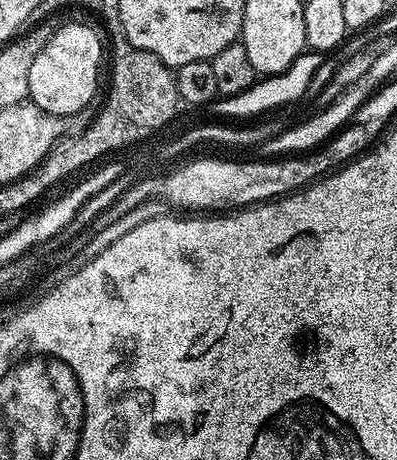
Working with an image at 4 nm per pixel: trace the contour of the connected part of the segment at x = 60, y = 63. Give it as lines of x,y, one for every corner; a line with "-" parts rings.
89,23
68,25
48,38
48,46
40,50
28,73
29,99
40,110
57,116
76,114
84,106
95,103
98,92
98,67
102,64
102,40

